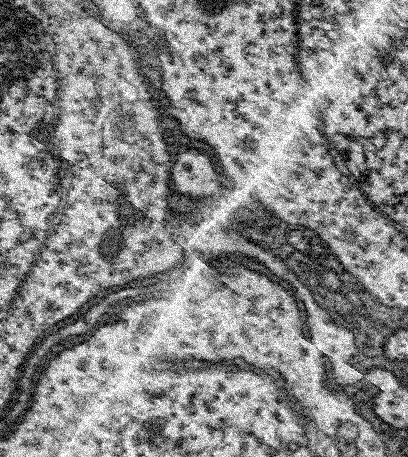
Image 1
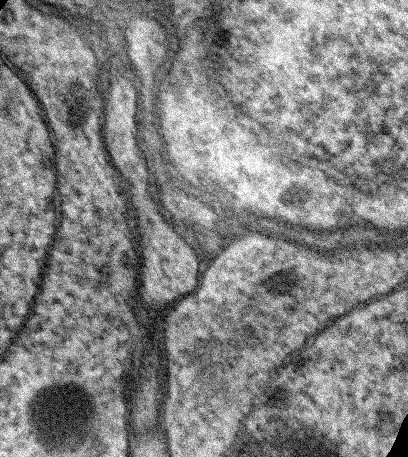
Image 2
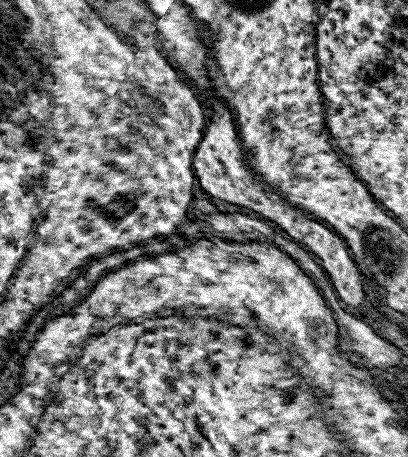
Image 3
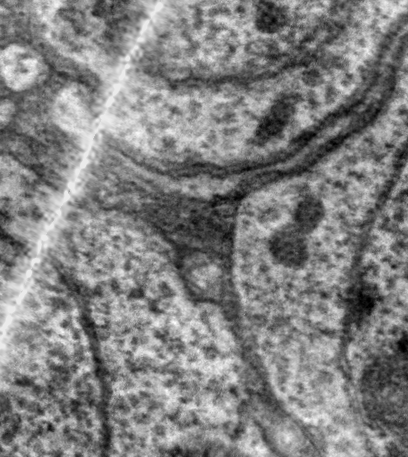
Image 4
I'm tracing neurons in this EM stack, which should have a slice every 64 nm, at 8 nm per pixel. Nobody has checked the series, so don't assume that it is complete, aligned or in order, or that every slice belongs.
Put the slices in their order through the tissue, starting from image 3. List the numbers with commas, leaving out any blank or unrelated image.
3, 2, 1, 4

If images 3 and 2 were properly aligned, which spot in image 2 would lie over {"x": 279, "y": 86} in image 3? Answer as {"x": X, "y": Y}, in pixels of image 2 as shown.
{"x": 82, "y": 306}

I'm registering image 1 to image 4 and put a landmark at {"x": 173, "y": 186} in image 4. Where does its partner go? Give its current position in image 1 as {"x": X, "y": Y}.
{"x": 231, "y": 250}

